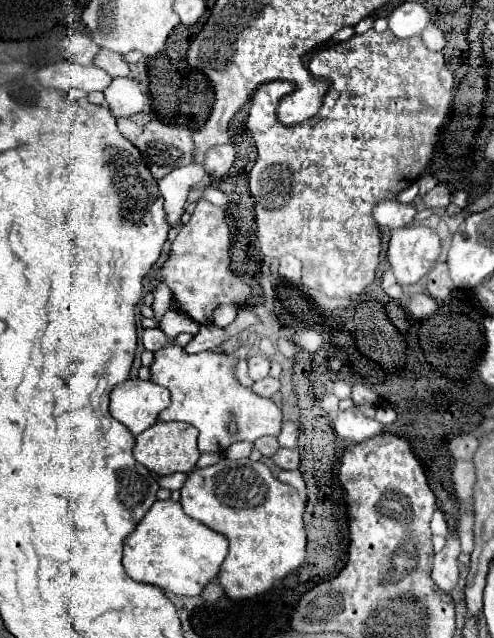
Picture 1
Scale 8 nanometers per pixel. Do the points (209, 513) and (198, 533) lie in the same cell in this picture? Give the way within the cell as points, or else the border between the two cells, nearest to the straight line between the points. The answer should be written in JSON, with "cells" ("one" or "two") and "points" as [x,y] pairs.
{"cells":"two","points":[[180,501],[187,516],[202,522],[205,526],[227,537],[228,554],[225,561],[221,564],[216,580]]}

